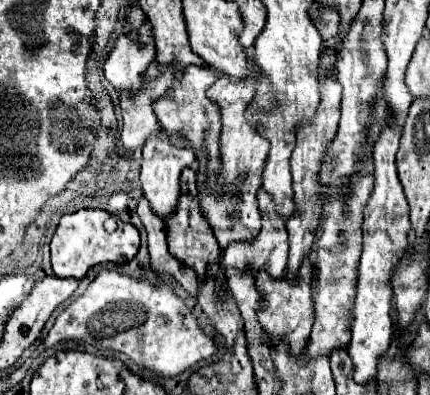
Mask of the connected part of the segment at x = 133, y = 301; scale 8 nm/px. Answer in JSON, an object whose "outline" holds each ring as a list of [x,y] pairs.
{"outline":[[[101,268],[85,294],[57,316],[47,334],[47,346],[55,346],[67,338],[85,340],[97,350],[111,348],[123,352],[135,364],[163,376],[177,376],[217,352],[215,340],[201,330],[193,312],[171,286],[155,286],[107,268]]]}

